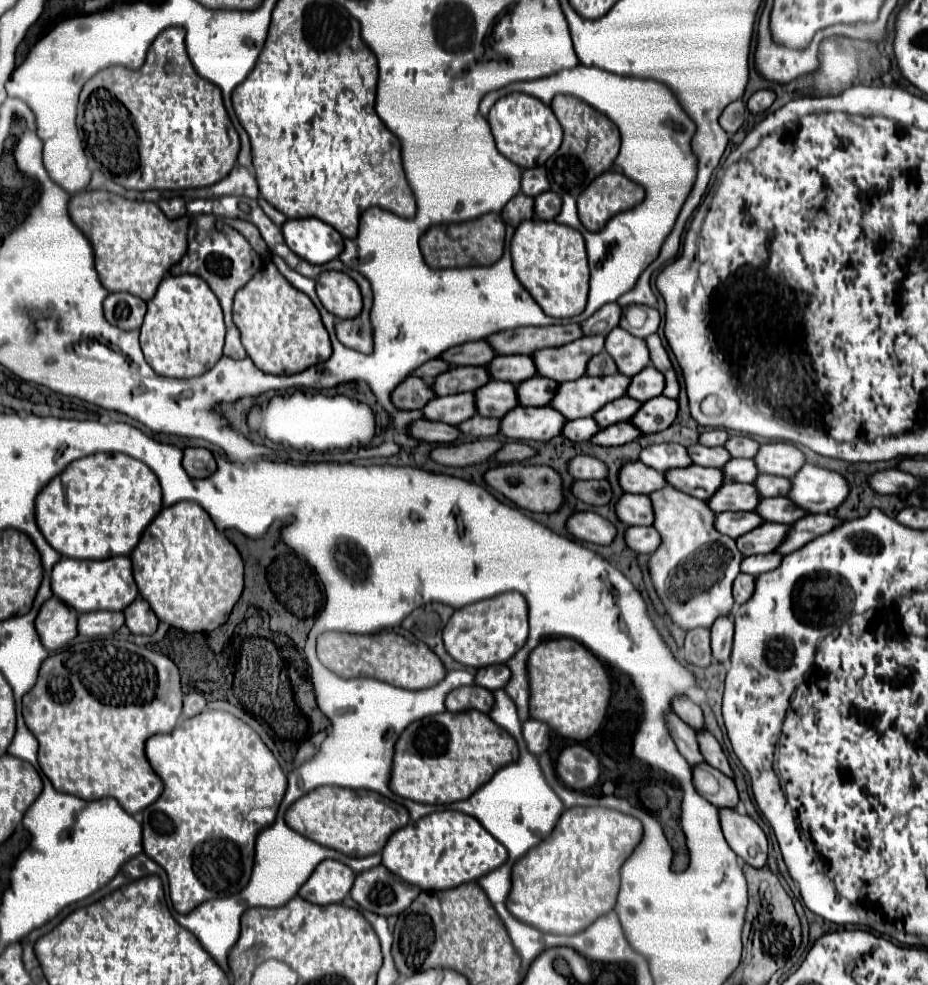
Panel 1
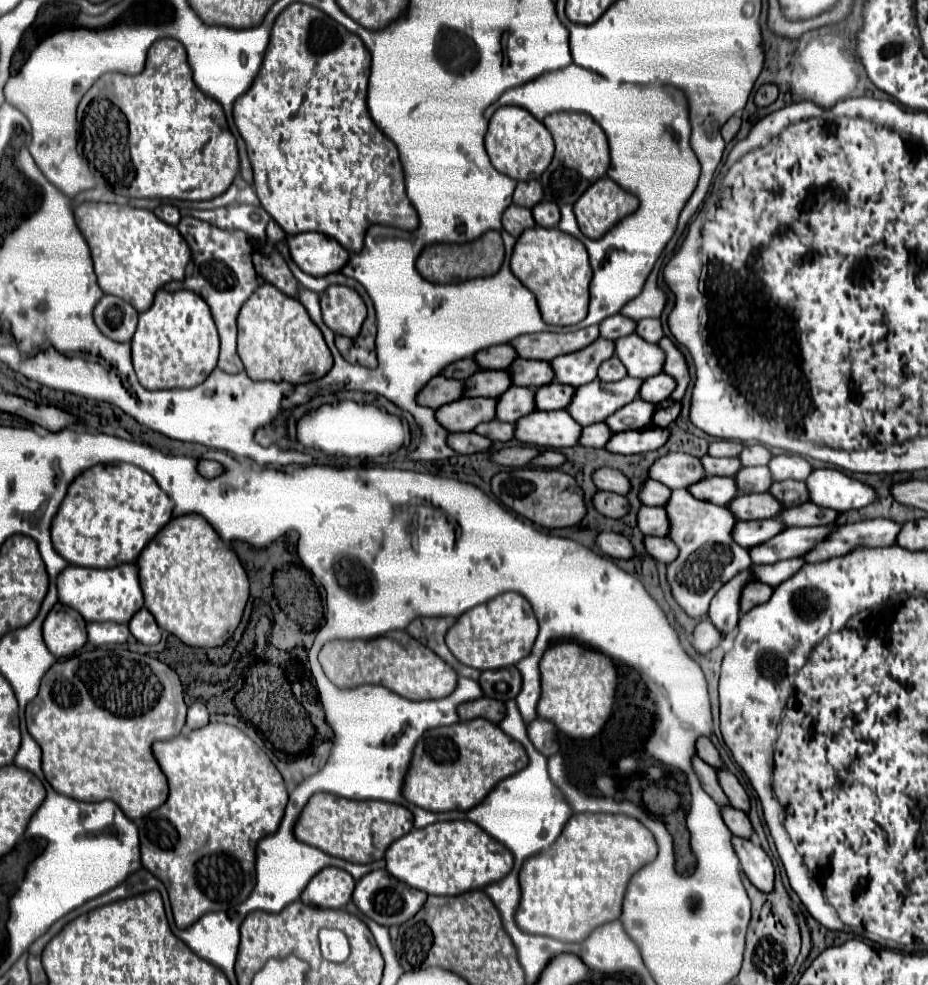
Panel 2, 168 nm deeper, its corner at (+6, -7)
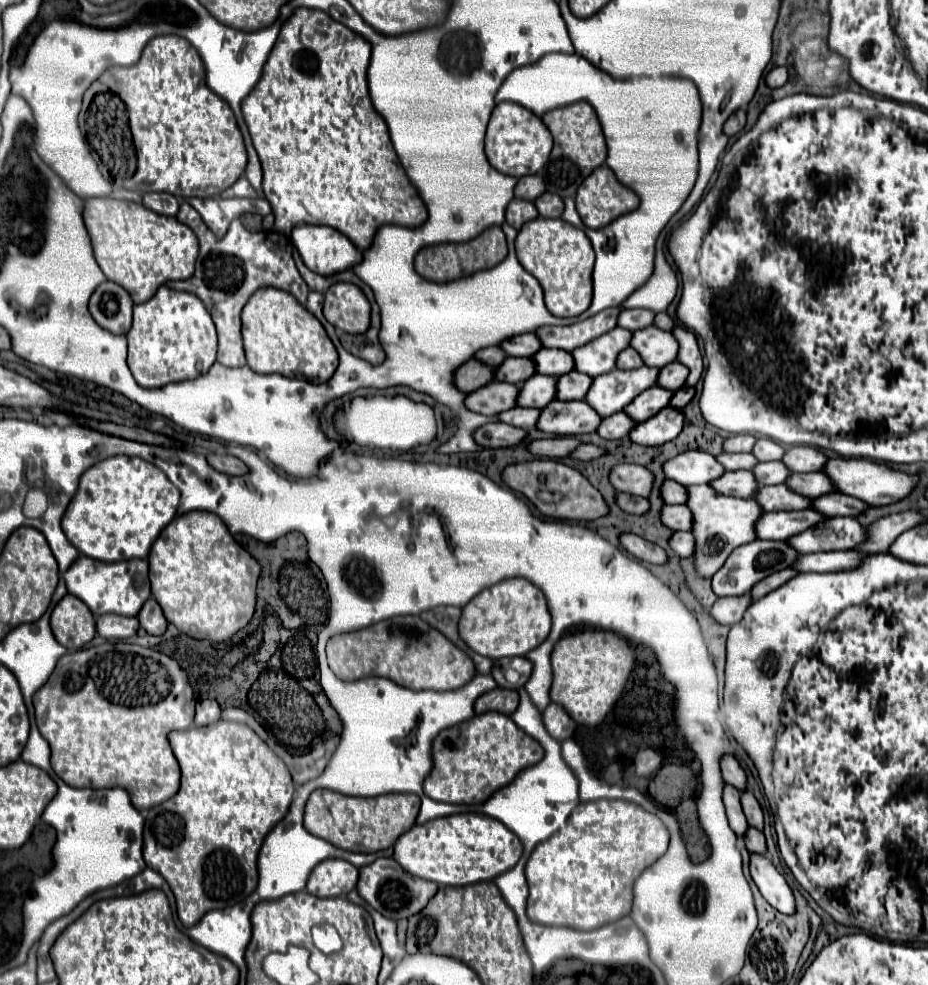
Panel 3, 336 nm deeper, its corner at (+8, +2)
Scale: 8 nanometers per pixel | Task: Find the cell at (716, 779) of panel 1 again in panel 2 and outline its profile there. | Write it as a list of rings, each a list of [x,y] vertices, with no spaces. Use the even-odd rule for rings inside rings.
[[[725,806],[725,808],[721,808],[721,816],[735,836],[739,836],[739,838],[751,838],[753,836],[753,826],[751,826],[745,812]]]

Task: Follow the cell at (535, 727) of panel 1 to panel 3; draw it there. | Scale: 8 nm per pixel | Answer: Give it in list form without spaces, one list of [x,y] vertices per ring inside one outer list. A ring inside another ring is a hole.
[[[551,703],[543,713],[543,725],[545,729],[551,733],[551,737],[555,737],[557,741],[569,739],[575,731],[575,721],[565,713],[565,709],[561,705]]]

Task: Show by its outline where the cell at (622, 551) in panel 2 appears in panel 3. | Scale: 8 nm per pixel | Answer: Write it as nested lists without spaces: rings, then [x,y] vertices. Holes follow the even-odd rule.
[[[621,533],[621,535],[619,535],[619,543],[621,543],[633,557],[637,557],[637,559],[641,559],[641,561],[647,561],[647,563],[653,563],[653,565],[659,565],[659,563],[665,563],[665,561],[667,561],[667,553],[665,553],[659,545],[647,541],[647,539],[639,537],[639,535]]]

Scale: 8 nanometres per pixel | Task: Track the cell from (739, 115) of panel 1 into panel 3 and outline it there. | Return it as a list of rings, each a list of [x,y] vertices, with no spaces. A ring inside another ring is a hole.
[[[737,109],[737,111],[725,121],[723,133],[725,133],[727,137],[733,137],[733,135],[739,133],[743,127],[745,127],[745,111],[743,111],[743,109]]]

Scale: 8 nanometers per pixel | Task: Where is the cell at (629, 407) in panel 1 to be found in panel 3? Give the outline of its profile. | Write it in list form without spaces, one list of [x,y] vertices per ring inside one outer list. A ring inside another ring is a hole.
[[[653,385],[653,387],[649,387],[647,391],[639,393],[639,395],[635,397],[635,401],[631,401],[623,411],[627,411],[627,415],[629,415],[633,421],[637,419],[637,423],[641,423],[641,421],[653,417],[655,413],[659,413],[663,407],[667,407],[671,395],[673,395],[671,391]]]

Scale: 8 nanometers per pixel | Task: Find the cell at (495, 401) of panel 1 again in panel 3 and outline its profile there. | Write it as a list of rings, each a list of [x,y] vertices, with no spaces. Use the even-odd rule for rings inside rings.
[[[533,375],[523,385],[519,385],[517,405],[519,407],[535,407],[543,409],[551,399],[555,399],[555,377]]]

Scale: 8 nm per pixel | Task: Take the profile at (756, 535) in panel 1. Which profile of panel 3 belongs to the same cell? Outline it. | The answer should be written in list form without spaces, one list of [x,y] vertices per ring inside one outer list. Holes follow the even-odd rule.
[[[827,517],[819,527],[811,527],[801,535],[787,539],[795,551],[817,553],[817,551],[839,551],[853,549],[865,539],[865,529],[853,517]]]

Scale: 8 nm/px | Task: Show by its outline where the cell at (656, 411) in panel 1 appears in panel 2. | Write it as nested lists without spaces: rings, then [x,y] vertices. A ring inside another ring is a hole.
[[[669,398],[669,400],[661,402],[661,404],[657,404],[655,416],[653,416],[653,424],[661,426],[661,428],[667,428],[671,422],[675,422],[679,412],[681,412],[681,402],[675,402],[675,400]]]

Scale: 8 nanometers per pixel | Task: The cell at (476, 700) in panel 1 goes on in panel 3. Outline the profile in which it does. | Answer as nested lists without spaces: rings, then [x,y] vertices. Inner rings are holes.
[[[495,687],[493,691],[483,693],[475,701],[475,713],[487,713],[487,711],[499,711],[503,715],[511,715],[515,707],[519,705],[519,695],[517,691]]]

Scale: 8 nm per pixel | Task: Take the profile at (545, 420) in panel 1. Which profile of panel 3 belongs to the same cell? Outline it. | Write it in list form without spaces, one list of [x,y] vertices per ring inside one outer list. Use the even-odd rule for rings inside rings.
[[[551,401],[541,409],[535,427],[549,435],[593,433],[601,417],[585,401]]]

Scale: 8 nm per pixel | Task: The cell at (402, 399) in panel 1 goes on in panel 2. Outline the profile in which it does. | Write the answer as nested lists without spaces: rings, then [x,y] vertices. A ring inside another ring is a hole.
[[[437,376],[433,378],[417,396],[417,402],[421,406],[429,406],[429,408],[441,408],[449,402],[455,402],[459,398],[463,398],[465,392],[465,382],[457,382],[457,380],[449,380],[445,376]]]

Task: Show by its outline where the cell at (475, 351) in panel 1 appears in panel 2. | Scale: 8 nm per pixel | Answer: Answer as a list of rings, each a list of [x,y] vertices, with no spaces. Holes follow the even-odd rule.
[[[501,344],[501,346],[491,346],[487,350],[481,350],[475,354],[475,360],[481,368],[489,370],[505,370],[509,364],[517,358],[517,352],[513,352],[513,346]]]

